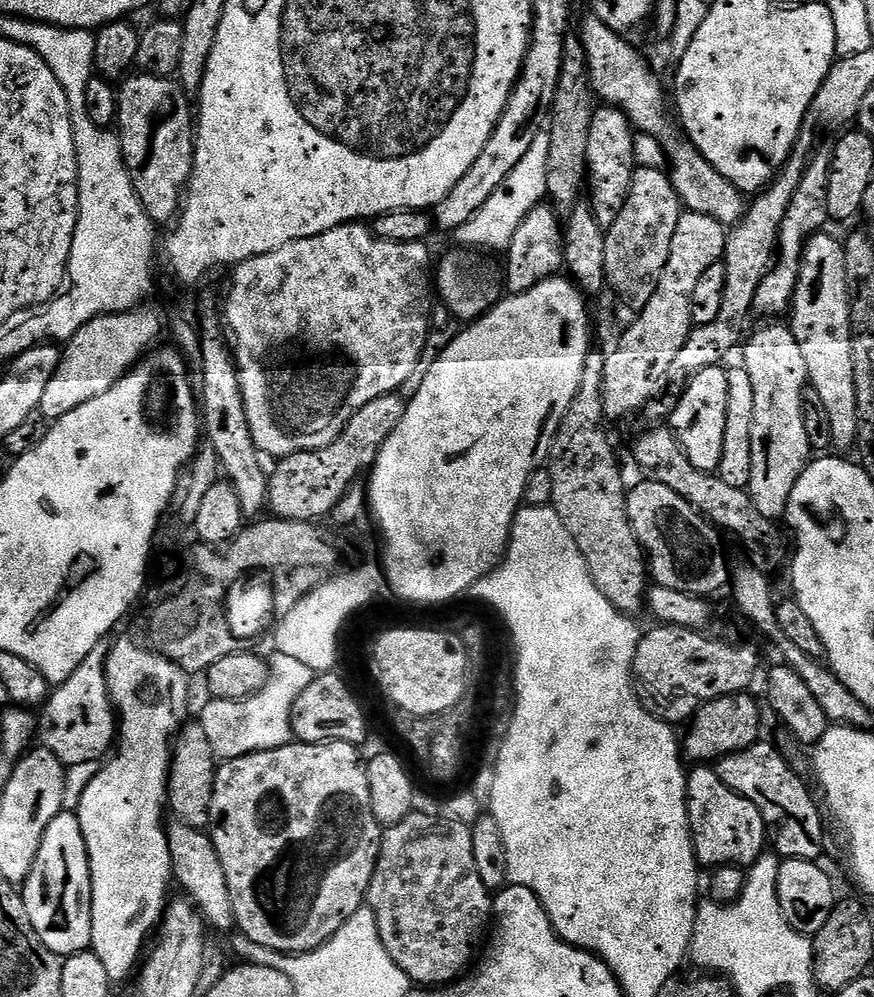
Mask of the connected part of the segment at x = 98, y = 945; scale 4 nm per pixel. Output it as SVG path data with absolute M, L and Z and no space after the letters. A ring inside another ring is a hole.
M117 639L109 651L108 661L105 664L106 682L109 688L109 698L115 708L115 714L118 717L118 739L114 744L114 751L107 757L104 769L89 782L84 788L84 793L80 796L80 809L78 815L84 841L88 847L88 861L90 862L90 878L92 879L92 946L91 952L102 962L103 968L106 969L109 981L124 980L128 975L137 971L138 965L142 960L142 953L145 951L144 939L148 935L153 935L154 929L159 925L166 905L169 903L168 883L173 883L172 859L170 858L170 846L168 845L168 830L164 812L166 814L166 805L168 802L168 770L172 763L172 745L176 738L176 733L184 727L188 716L188 680L189 673L182 671L180 665L166 657L151 647L139 644L136 640Z

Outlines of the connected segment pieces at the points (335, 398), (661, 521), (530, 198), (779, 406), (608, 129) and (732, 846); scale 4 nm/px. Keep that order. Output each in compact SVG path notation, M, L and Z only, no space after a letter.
M353 222L334 230L326 230L314 238L295 240L278 250L235 265L233 272L236 273L233 274L232 285L228 288L228 301L224 308L222 304L222 320L234 345L234 359L240 371L240 385L252 437L265 457L283 458L290 454L325 448L340 436L353 412L366 406L366 402L374 402L379 396L395 393L411 378L412 371L424 352L424 343L428 340L428 319L432 316L434 256L432 260L428 246L424 242L386 242L378 238L367 223Z
M644 478L636 489L628 492L628 521L646 557L651 579L656 584L691 596L708 598L711 592L729 583L729 565L726 562L724 565L723 558L712 549L704 533L705 521L699 512L695 512L685 500L674 494L670 486L662 486L662 482Z
M547 131L537 132L534 142L530 142L530 148L526 150L522 160L510 170L506 182L490 194L490 198L466 226L462 226L454 234L457 245L468 250L485 250L484 248L500 248L507 250L514 234L518 234L518 226L522 226L522 218L534 210L534 206L545 203L548 191L546 190L546 161L550 154L550 138Z
M768 322L748 340L742 367L750 374L754 386L754 426L750 430L750 482L747 494L758 514L776 522L787 513L790 494L795 492L798 478L810 466L810 445L806 438L804 398L809 387L806 361L784 322Z
M600 106L593 111L590 122L590 136L586 138L586 200L592 206L594 218L607 229L614 222L617 212L628 197L632 176L638 167L636 163L636 136L632 123L620 109Z
M696 766L687 773L688 821L696 863L708 870L724 868L728 864L751 866L766 852L766 825L758 806L742 798L718 778L715 767Z

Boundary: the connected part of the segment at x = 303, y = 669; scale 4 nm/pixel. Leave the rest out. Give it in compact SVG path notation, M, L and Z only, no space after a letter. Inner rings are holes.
M273 651L271 655L267 657L268 680L253 696L248 696L244 700L209 699L207 701L209 704L205 706L204 713L198 716L198 722L206 730L206 738L210 740L214 754L221 761L236 760L240 756L274 750L281 748L283 744L293 743L292 711L294 710L294 702L298 702L298 694L302 694L302 690L306 690L306 686L315 679L316 674L304 663L298 662L295 658L290 658L287 654Z

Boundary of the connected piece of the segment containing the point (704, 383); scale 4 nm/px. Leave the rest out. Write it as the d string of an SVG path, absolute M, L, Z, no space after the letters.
M723 367L706 368L694 374L683 385L684 393L672 412L670 427L676 434L676 441L682 446L686 458L698 470L716 472L722 462L722 446L726 442L726 418L728 417L728 399L730 382Z

